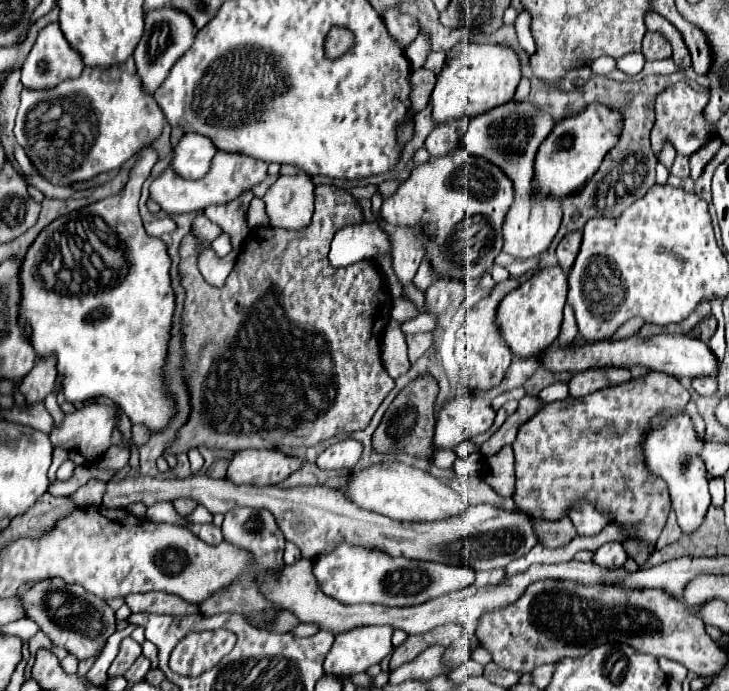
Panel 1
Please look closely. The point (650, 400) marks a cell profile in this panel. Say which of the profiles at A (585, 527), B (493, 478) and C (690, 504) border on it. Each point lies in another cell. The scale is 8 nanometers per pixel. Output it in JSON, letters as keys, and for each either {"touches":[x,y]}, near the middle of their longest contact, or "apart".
{"A":{"touches":[592,504]},"B":{"touches":[514,471]},"C":{"touches":[644,455]}}

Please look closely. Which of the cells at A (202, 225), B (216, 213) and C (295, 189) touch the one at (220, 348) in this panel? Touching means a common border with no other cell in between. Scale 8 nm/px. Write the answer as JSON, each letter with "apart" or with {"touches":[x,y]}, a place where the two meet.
{"A":{"touches":[198,236]},"B":{"touches":[244,239]},"C":{"touches":[303,226]}}

